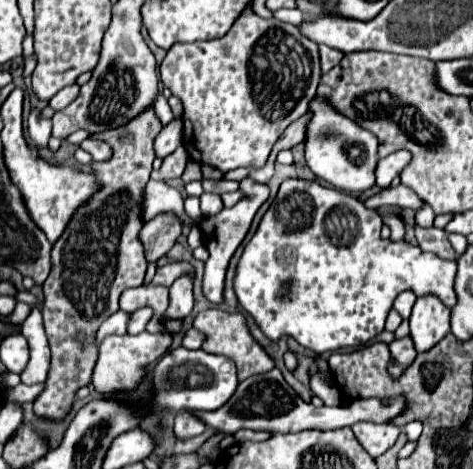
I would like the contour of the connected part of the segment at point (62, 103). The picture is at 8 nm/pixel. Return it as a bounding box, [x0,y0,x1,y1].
[48,85,80,111]

